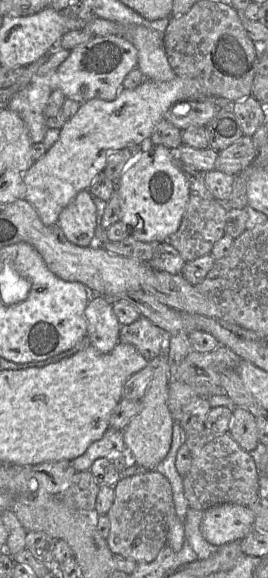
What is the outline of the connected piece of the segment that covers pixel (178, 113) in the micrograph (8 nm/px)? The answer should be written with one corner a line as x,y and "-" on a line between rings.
207,99
175,102
166,112
164,119
170,121
180,130
190,127
206,126
218,112
213,102

